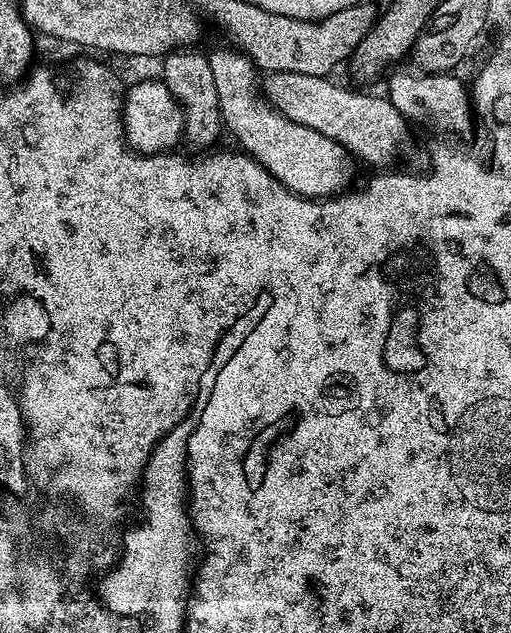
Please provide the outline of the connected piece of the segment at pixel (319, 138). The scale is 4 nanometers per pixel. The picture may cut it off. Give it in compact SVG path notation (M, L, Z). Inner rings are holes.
M237 48L209 51L212 84L218 93L222 125L235 138L237 145L258 161L284 188L301 198L325 198L341 194L354 178L356 159L336 140L288 120L266 101L260 89L260 71L247 54Z

